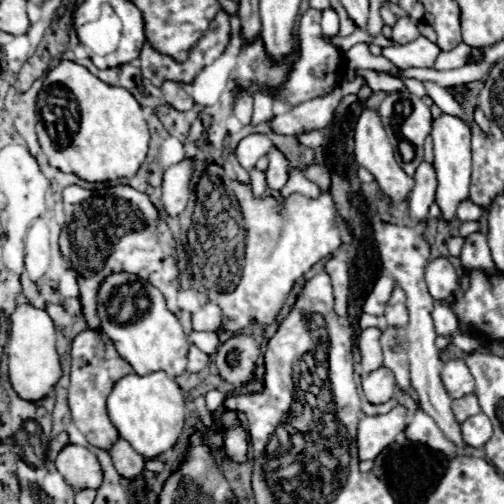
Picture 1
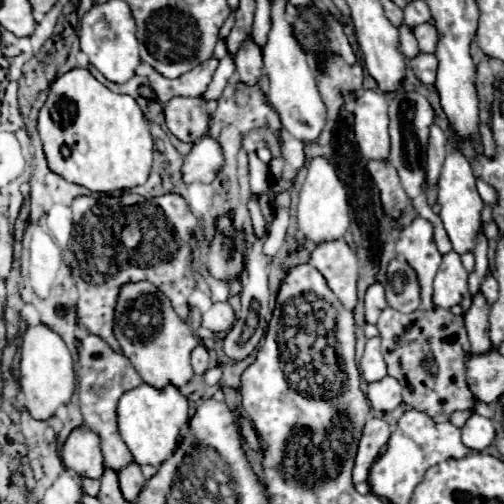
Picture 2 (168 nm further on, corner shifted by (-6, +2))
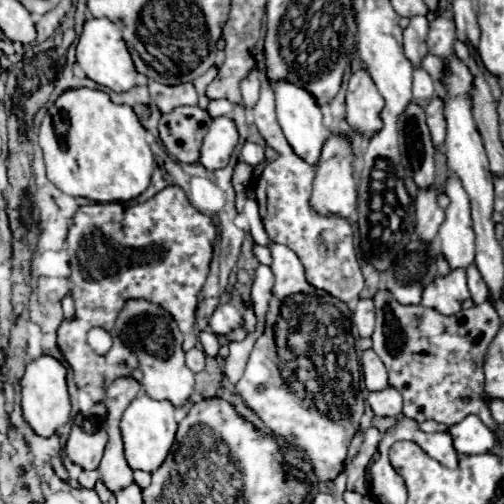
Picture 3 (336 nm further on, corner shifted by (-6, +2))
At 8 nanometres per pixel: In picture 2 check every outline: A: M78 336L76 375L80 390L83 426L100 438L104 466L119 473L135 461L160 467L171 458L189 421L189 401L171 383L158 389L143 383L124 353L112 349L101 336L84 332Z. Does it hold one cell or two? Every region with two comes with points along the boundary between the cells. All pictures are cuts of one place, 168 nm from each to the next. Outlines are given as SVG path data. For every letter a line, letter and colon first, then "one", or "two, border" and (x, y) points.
A: two, border (143, 383), (128, 389), (119, 398), (116, 405), (116, 426), (121, 439), (134, 460)

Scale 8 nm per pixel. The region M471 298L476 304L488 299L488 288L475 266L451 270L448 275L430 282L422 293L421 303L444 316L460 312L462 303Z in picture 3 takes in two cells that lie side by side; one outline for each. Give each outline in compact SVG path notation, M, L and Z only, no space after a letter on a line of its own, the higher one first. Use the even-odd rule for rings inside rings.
M475 266L465 268L467 276L467 286L469 288L471 299L474 305L482 304L488 299L488 288L480 275L480 271Z
M465 269L451 270L448 275L430 282L422 293L421 303L444 316L460 312L462 303L471 298Z

